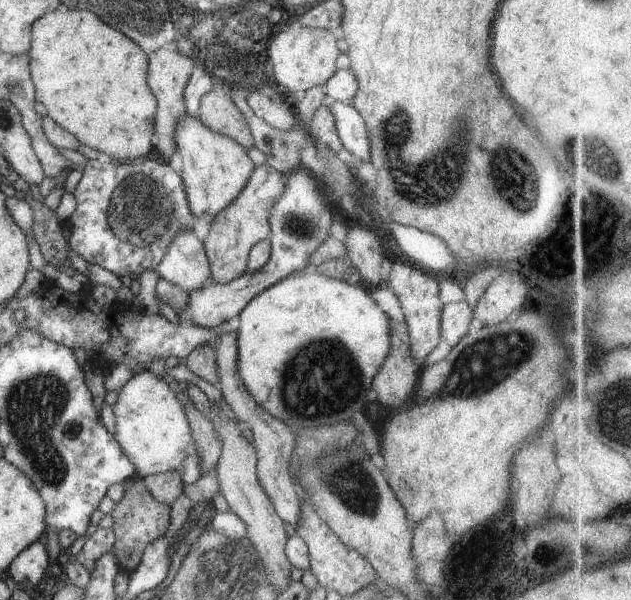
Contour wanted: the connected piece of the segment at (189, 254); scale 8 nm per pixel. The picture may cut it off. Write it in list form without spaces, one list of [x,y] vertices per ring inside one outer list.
[[[187,229],[175,235],[156,272],[160,278],[178,285],[187,293],[211,283],[210,263],[203,242],[194,230]]]

